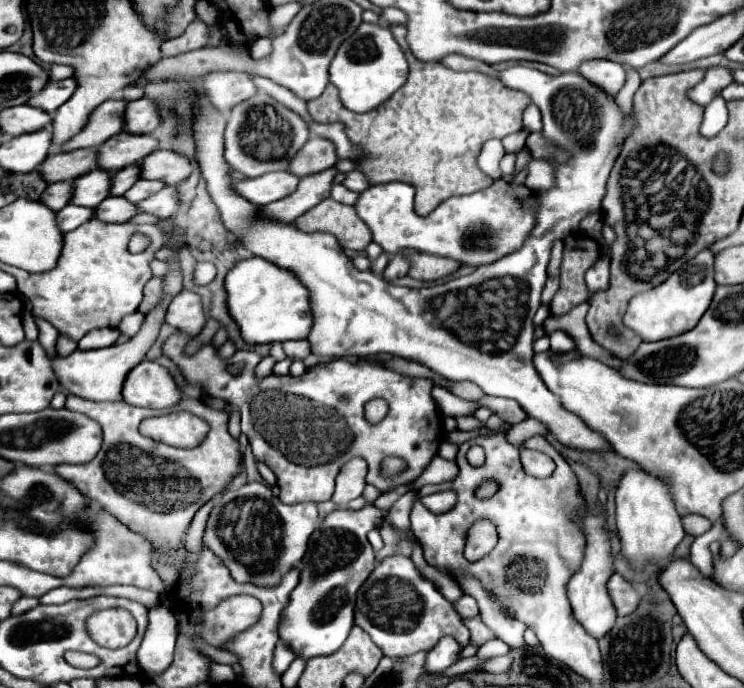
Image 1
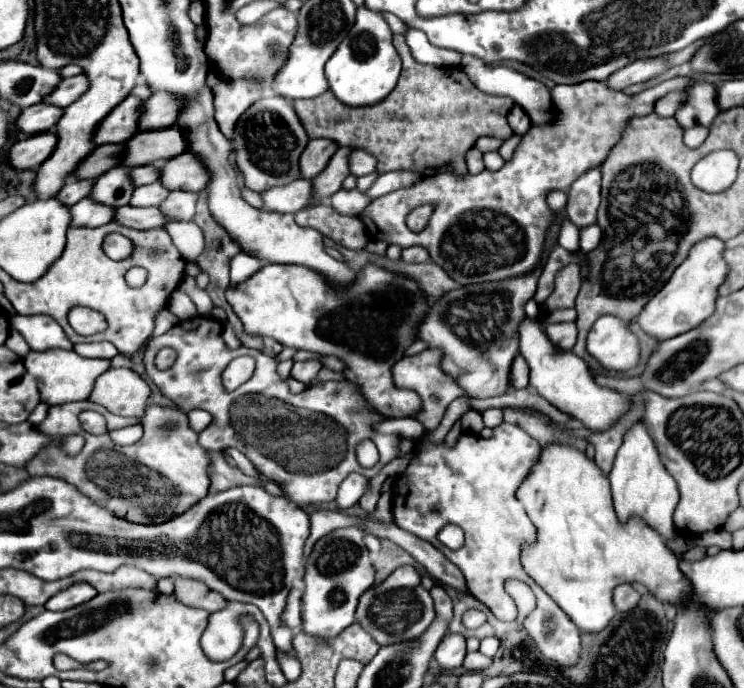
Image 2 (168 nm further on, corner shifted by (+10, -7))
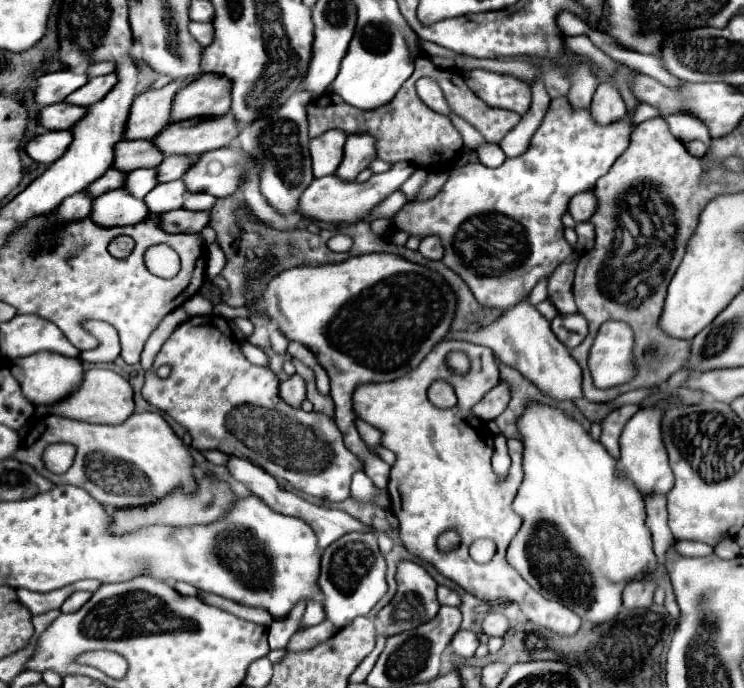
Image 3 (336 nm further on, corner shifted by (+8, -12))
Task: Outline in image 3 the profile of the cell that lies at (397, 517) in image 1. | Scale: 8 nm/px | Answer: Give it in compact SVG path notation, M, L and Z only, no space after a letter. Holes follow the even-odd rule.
M439 586L437 588L437 598L441 604L447 604L447 606L461 606L461 598L455 590L447 588L447 586Z

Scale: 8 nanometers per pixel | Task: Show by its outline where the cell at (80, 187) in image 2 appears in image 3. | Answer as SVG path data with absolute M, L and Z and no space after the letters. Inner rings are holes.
M109 168L109 172L103 174L99 180L95 180L95 182L87 188L87 192L97 198L97 196L101 196L101 194L105 194L105 192L109 192L109 190L121 188L121 186L125 184L125 176L127 176L127 172L117 170L117 168Z

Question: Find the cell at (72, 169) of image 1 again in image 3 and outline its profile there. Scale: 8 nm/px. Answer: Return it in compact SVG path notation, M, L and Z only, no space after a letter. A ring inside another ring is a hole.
M121 140L115 144L113 168L121 168L123 172L137 168L157 168L163 158L163 152L159 152L151 140Z

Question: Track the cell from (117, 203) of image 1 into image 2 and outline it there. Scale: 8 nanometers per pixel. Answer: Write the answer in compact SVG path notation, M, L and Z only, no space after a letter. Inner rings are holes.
M129 205L117 207L113 221L121 223L125 227L133 227L133 229L153 229L153 227L161 227L167 223L167 219L161 215L161 211L157 207L137 209L137 207L129 207Z

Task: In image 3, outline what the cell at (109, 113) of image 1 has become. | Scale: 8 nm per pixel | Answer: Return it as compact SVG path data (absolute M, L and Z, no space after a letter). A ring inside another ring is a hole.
M189 76L187 80L173 80L159 90L147 90L139 94L131 106L131 116L127 120L127 140L151 140L167 124L171 124L171 100L177 88L183 88L197 80L199 76Z

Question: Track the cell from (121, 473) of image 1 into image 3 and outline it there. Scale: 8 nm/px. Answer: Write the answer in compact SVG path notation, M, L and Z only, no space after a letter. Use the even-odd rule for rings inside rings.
M133 412L117 426L87 424L61 416L41 416L33 418L29 428L31 430L23 438L23 446L15 452L15 458L37 468L41 476L49 478L53 484L71 484L87 490L105 508L143 506L163 498L175 488L193 492L197 486L193 478L193 458L187 446L157 412ZM57 442L67 442L77 448L73 466L67 474L49 472L41 460L43 450Z

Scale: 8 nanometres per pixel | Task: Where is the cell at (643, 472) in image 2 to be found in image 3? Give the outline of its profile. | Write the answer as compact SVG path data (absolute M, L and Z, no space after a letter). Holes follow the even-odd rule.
M641 406L637 414L625 424L623 434L619 438L621 444L621 458L619 458L619 470L633 480L633 484L639 488L641 494L667 494L673 488L673 472L669 466L667 450L663 448L663 434L661 434L661 416L663 410L657 406Z

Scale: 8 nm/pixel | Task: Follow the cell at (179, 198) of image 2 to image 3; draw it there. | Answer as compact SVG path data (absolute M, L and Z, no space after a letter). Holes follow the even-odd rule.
M187 192L185 194L185 206L187 210L211 210L211 204L215 204L215 196L205 192Z

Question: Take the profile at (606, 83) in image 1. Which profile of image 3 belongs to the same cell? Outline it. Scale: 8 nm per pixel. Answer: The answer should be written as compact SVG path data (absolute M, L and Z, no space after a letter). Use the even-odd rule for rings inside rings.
M555 98L551 100L539 130L533 134L527 152L517 158L507 158L499 168L487 168L479 162L455 168L435 198L425 202L407 202L393 216L393 224L411 236L439 236L445 248L443 264L467 282L477 302L481 306L507 310L527 298L541 278L551 276L551 272L573 254L573 248L563 236L565 226L561 224L561 216L567 212L571 196L591 190L629 146L629 118L631 112L615 124L599 126L593 122L589 108L575 110L567 98Z

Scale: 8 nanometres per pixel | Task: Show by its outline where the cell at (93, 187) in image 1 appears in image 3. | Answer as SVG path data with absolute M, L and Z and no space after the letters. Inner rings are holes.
M155 168L133 170L127 174L127 180L125 180L125 188L137 198L145 198L157 184L159 184L159 180L157 180Z

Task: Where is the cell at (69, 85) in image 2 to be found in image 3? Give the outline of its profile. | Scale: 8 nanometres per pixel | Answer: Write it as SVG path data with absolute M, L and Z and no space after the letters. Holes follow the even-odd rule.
M105 74L99 78L91 78L83 88L79 88L77 92L73 92L67 102L77 104L77 106L91 106L99 100L103 100L103 96L107 96L107 92L117 84L117 76L113 74Z

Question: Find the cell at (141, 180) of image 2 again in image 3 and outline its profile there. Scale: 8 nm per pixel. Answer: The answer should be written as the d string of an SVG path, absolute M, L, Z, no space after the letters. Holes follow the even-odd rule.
M165 156L165 160L157 166L157 174L159 174L159 182L171 182L171 180L179 180L183 176L183 172L187 172L187 168L191 168L191 164L195 164L195 156Z

